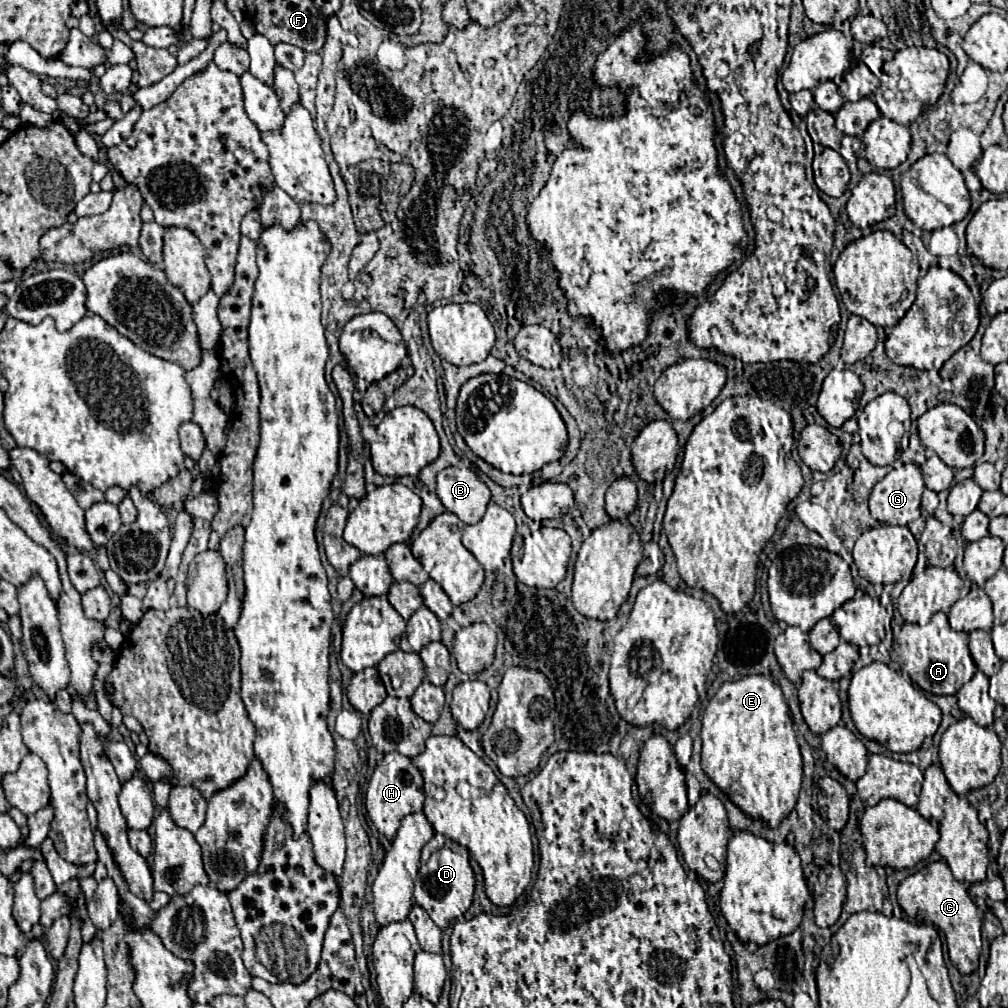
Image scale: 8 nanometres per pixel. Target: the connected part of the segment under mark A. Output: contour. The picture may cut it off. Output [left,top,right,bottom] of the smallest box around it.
[893,612,978,694]

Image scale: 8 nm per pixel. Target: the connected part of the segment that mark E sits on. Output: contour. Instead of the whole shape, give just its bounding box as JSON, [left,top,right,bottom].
[702,674,802,828]

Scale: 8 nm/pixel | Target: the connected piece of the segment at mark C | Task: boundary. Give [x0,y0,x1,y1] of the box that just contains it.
[898,862,982,974]

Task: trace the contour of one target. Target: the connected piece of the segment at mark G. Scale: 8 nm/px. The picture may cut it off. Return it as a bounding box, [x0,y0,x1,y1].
[870,464,926,526]

